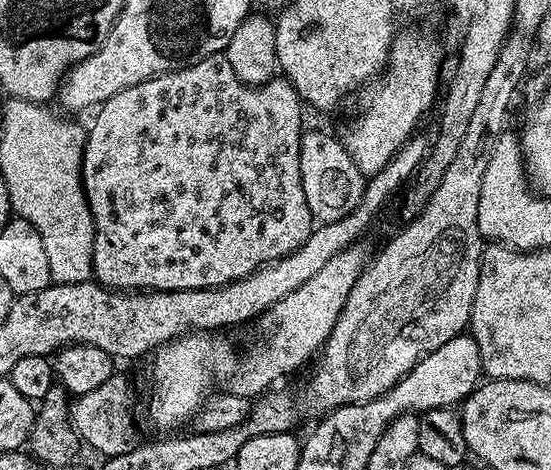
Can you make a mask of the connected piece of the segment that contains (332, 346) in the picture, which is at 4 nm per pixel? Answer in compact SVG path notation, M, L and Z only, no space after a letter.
M513 33L506 39L499 61L495 61L495 69L491 69L491 77L487 77L487 85L483 85L483 94L479 97L479 105L475 105L475 113L471 117L471 125L467 125L467 134L459 145L459 153L455 153L447 173L443 173L443 181L439 181L435 197L427 201L423 213L419 213L416 219L408 220L405 228L378 255L376 252L372 256L359 281L355 281L347 297L347 305L343 305L343 313L339 313L339 321L335 321L335 329L331 329L328 341L319 352L321 364L314 369L305 387L307 410L328 413L352 403L366 403L387 393L404 375L411 373L423 357L435 353L439 345L447 345L447 341L468 328L479 289L483 254L483 240L479 233L479 193L483 189L487 165L498 158L497 146L509 123L509 106L529 71L529 54L532 51L525 35Z

